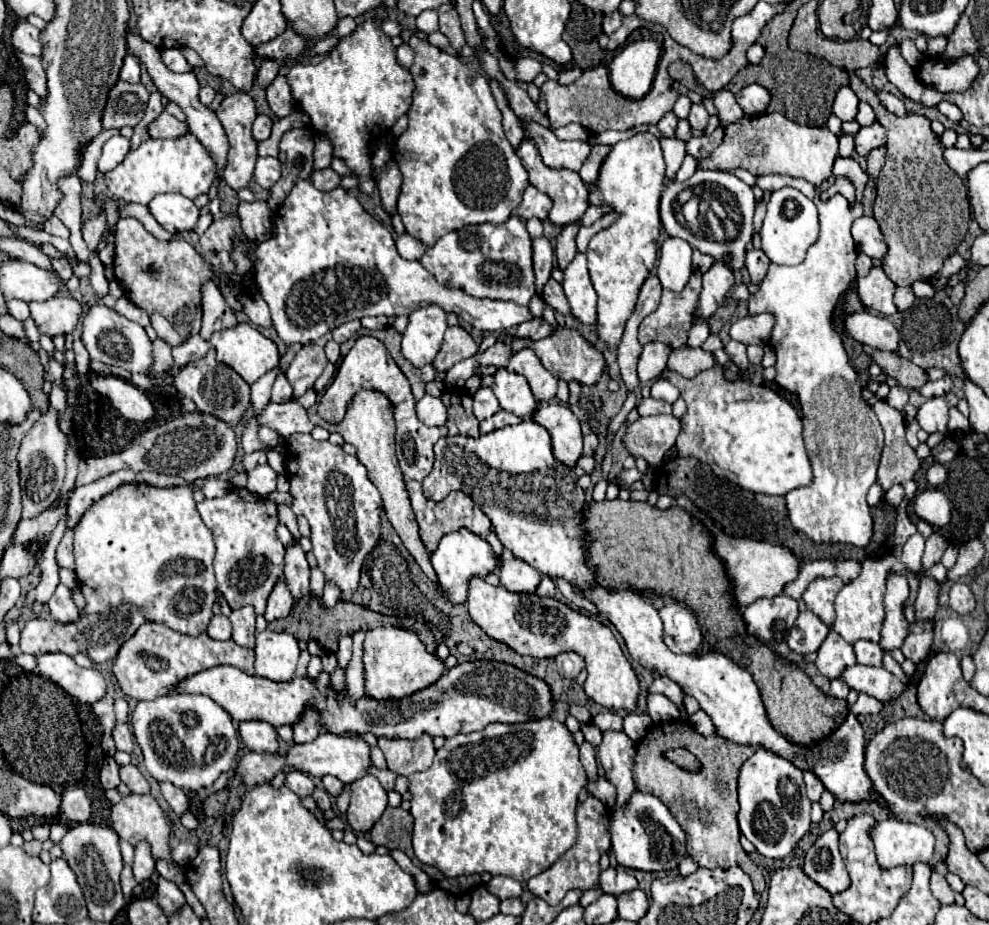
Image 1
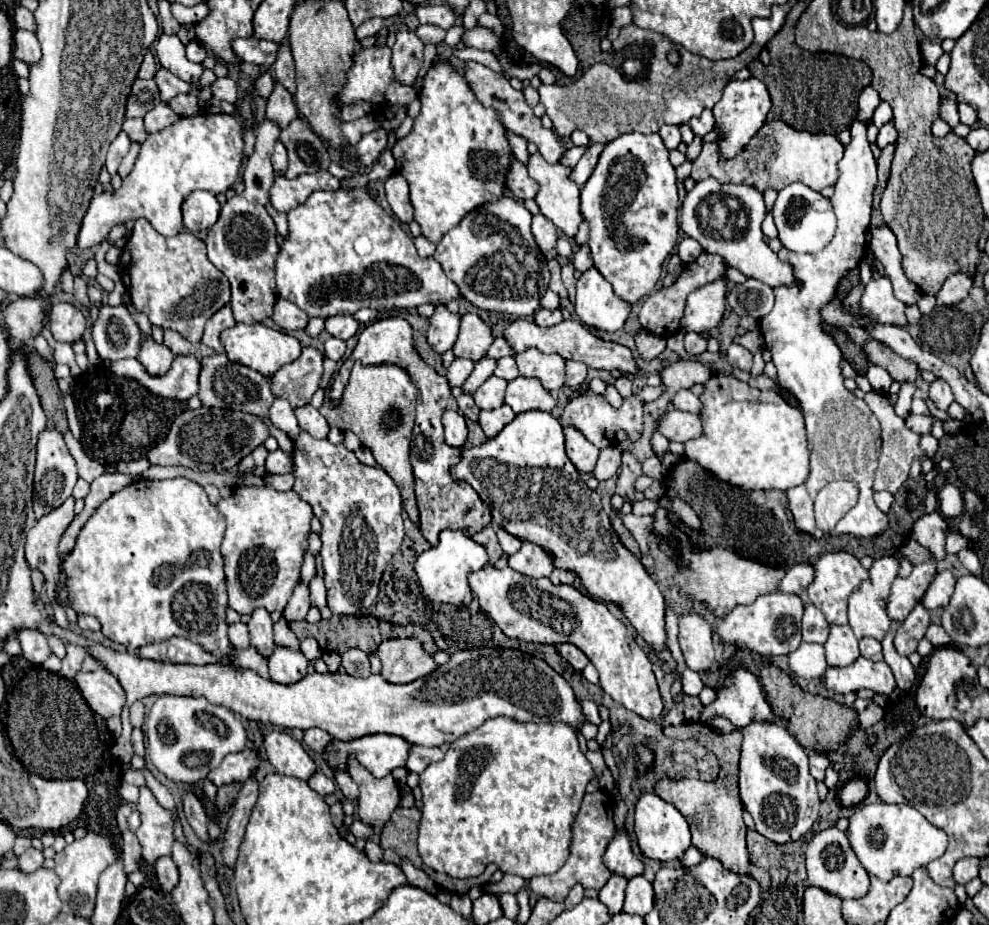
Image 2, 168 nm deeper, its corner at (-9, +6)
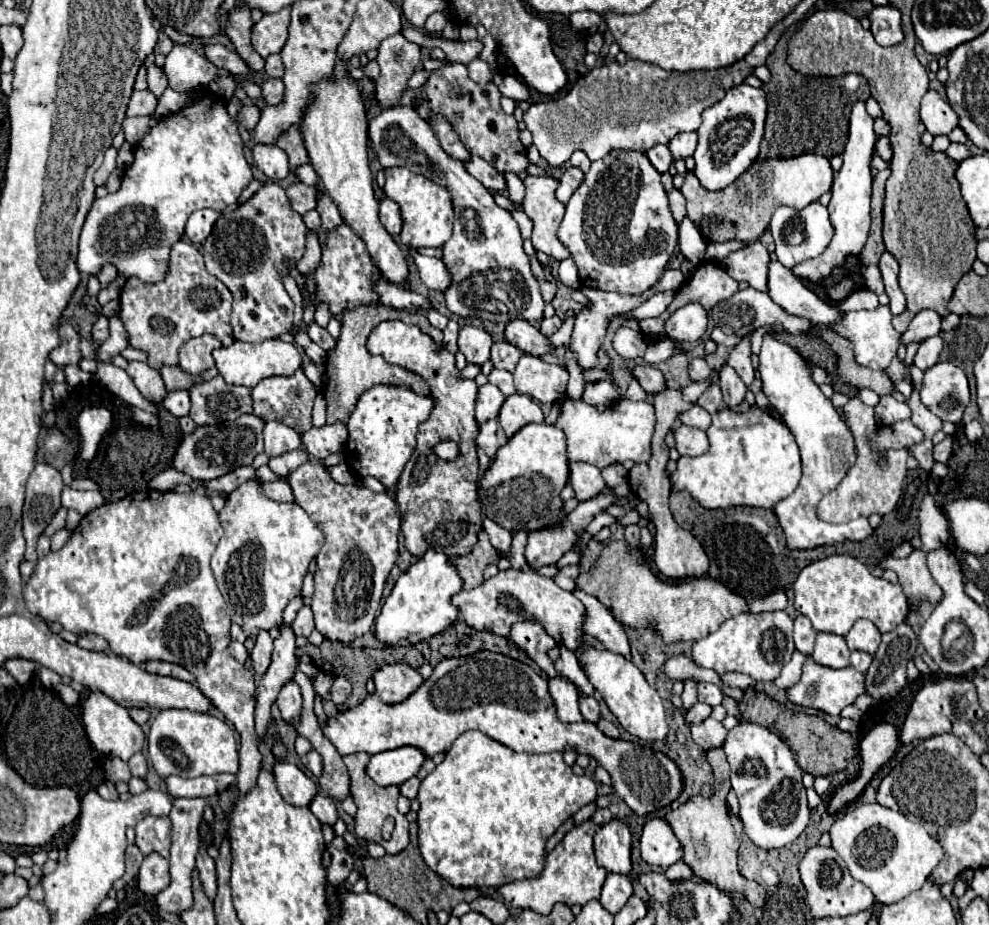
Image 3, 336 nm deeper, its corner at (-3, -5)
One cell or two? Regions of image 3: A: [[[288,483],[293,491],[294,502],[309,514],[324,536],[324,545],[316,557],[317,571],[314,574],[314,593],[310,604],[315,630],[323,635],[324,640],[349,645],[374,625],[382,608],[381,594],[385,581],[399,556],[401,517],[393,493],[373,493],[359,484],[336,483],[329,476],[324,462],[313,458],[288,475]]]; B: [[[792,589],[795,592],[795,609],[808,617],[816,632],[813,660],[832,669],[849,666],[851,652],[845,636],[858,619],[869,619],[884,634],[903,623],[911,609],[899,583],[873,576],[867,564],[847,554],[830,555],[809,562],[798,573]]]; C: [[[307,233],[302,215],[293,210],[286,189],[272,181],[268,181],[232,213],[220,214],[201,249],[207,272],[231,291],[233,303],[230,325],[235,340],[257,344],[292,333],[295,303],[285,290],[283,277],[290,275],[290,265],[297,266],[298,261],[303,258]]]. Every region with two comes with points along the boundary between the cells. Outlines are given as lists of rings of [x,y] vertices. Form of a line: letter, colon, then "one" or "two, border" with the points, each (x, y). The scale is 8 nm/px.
A: one
B: two, border (816, 632), (826, 631), (844, 636)
C: one

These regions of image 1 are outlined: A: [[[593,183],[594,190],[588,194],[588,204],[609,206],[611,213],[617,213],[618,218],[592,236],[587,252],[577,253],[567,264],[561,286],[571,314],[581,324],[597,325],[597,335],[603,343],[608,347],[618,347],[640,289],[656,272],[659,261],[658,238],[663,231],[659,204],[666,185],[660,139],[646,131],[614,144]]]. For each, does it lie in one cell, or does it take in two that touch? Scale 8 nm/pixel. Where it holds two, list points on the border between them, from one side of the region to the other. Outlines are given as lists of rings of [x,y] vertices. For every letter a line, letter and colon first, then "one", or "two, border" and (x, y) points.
A: two, border (585, 253), (591, 284), (597, 294), (596, 324)

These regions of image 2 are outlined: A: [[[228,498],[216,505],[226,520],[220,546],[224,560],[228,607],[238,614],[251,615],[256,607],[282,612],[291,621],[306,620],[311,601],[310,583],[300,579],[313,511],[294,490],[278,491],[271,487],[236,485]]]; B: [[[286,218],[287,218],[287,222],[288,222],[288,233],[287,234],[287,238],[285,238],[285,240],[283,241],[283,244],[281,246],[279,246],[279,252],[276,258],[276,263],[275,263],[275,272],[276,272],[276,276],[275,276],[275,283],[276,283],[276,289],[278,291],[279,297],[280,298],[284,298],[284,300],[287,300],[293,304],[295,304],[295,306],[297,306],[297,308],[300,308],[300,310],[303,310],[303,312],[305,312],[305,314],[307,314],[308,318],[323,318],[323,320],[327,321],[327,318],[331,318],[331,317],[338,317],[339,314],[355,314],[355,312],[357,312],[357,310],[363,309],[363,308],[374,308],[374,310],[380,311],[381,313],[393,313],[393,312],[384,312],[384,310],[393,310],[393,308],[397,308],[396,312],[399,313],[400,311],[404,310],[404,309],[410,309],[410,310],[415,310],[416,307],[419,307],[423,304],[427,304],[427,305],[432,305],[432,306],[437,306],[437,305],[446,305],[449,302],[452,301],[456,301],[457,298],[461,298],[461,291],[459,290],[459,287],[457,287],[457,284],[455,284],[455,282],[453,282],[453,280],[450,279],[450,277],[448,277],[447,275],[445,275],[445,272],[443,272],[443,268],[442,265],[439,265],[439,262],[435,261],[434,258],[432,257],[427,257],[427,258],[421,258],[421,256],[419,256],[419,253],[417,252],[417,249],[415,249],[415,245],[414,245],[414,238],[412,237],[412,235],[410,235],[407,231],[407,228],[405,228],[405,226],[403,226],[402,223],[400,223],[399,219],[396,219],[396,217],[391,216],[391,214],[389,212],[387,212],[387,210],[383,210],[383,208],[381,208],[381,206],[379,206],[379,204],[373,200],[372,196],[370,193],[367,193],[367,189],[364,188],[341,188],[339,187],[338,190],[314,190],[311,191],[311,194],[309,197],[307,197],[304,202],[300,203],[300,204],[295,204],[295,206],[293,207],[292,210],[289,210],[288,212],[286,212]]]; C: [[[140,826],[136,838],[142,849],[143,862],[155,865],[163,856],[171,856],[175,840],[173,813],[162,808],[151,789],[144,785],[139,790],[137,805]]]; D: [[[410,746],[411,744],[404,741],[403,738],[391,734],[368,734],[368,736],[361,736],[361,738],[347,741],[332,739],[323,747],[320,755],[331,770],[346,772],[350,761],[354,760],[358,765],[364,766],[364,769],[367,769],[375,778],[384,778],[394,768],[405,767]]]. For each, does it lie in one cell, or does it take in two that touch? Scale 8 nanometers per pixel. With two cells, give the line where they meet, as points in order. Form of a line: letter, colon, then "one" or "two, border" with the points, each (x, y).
A: two, border (301, 580), (291, 590), (283, 612)
B: one
C: one
D: one

